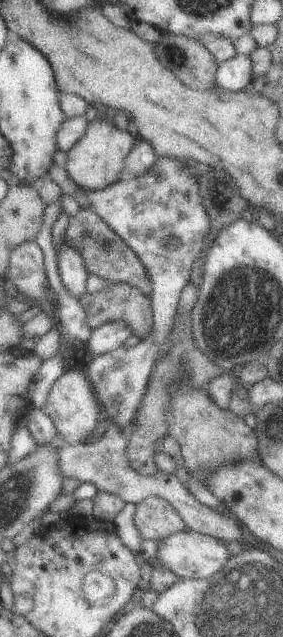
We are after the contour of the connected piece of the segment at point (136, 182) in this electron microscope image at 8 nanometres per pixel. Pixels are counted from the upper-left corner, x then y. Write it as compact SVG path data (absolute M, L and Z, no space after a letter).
M168 156L157 161L147 174L133 177L132 179L121 179L105 190L90 192L84 190L92 200L98 215L120 234L120 237L138 253L146 264L152 279L154 280L153 310L155 324L152 331L135 347L122 346L116 351L96 357L89 365L88 375L98 389L99 399L106 405L106 411L110 415L110 422L125 425L130 430L139 414L142 402L149 388L149 382L155 372L157 363L165 352L170 335L179 317L180 299L191 282L196 262L202 255L208 236L213 230L213 219L206 207L201 194L201 178L195 169L178 160Z

